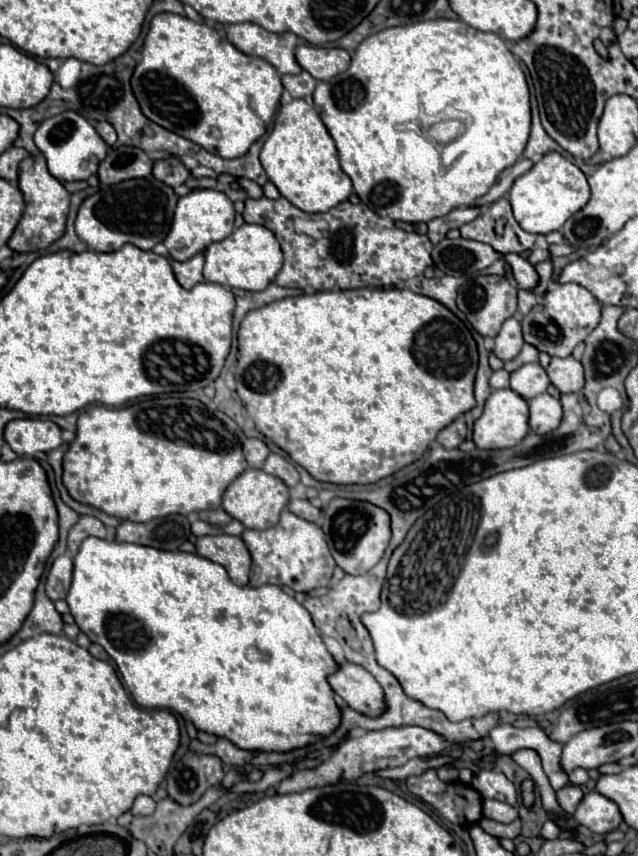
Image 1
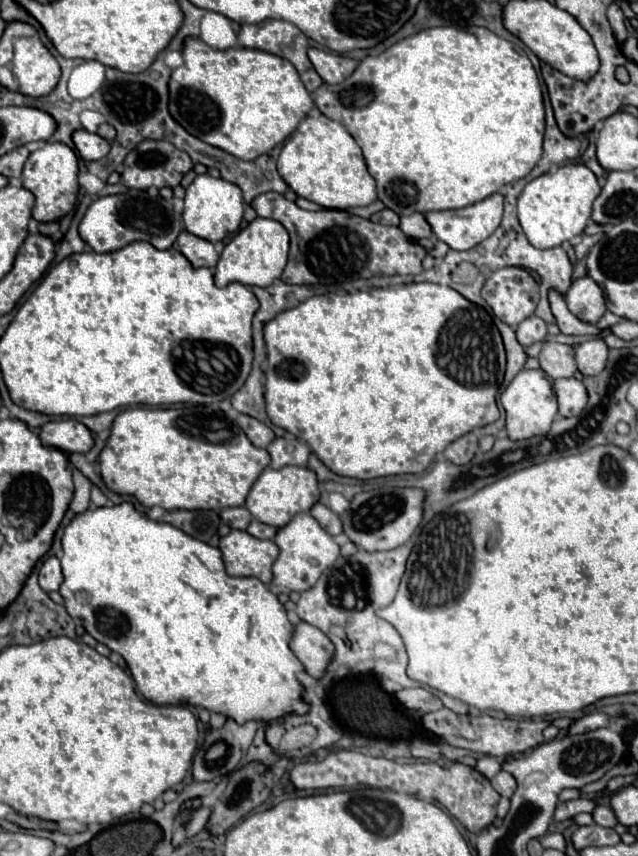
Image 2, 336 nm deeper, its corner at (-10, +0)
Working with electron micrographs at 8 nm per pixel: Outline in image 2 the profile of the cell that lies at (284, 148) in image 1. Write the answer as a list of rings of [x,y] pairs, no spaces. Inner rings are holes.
[[[325,115],[307,117],[299,123],[297,131],[281,149],[277,171],[299,197],[315,201],[321,207],[365,207],[377,199],[375,179],[367,171],[359,145],[341,123],[331,121]]]

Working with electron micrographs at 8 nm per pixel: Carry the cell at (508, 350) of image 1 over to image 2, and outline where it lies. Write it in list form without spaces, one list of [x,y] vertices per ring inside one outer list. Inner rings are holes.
[[[531,315],[531,317],[527,317],[523,323],[519,323],[515,331],[517,331],[519,343],[521,343],[523,347],[529,347],[529,345],[539,343],[539,341],[545,339],[545,335],[547,335],[547,325],[545,325],[543,319]]]

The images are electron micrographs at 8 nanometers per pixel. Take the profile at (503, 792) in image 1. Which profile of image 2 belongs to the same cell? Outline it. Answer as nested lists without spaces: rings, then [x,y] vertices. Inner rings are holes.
[[[499,771],[499,773],[491,779],[491,785],[493,785],[495,791],[497,791],[499,795],[503,795],[503,797],[511,797],[513,791],[515,791],[515,787],[517,787],[515,777],[513,777],[511,773],[507,773],[507,771]]]

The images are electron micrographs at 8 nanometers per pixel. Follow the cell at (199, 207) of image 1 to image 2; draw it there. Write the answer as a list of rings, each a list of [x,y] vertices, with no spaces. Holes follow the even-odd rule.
[[[197,175],[195,181],[185,189],[185,209],[183,223],[185,229],[211,243],[223,241],[227,235],[235,233],[243,221],[243,197],[235,183],[225,179],[215,179],[211,175]]]

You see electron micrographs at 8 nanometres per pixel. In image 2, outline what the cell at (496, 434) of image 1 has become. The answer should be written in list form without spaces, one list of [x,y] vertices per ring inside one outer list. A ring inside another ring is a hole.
[[[523,369],[501,393],[501,405],[507,413],[507,435],[513,441],[529,439],[535,435],[545,435],[557,415],[557,399],[553,383],[547,379],[543,369]]]

